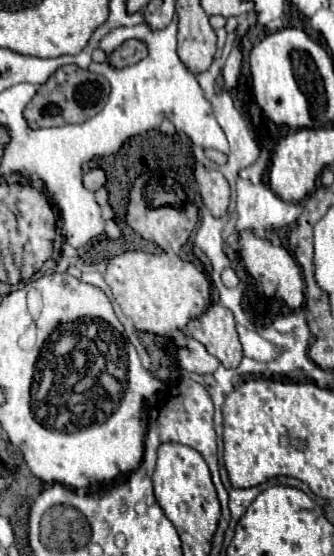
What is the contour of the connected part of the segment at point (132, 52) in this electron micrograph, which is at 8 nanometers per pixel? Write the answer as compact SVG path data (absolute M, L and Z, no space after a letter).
M128 40L124 44L120 44L110 56L108 56L108 64L116 66L116 68L124 68L124 66L132 66L136 62L140 62L146 56L146 46L138 40Z

